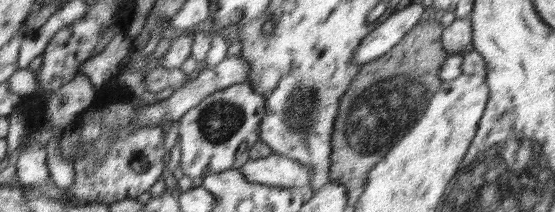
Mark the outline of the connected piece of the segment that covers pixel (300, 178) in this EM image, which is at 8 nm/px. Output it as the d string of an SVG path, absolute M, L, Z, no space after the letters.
M275 153L264 159L241 163L237 168L248 182L286 188L308 186L312 172L310 167Z

